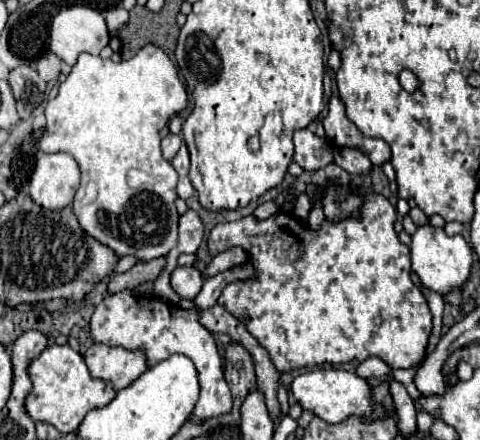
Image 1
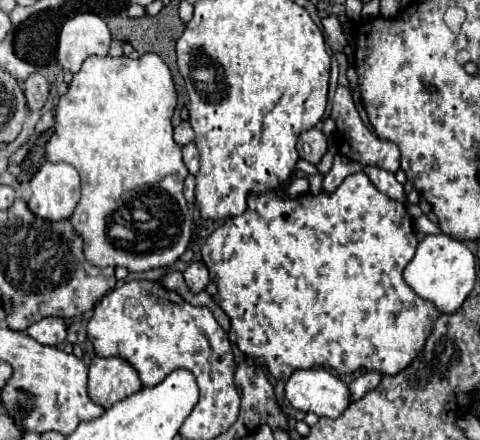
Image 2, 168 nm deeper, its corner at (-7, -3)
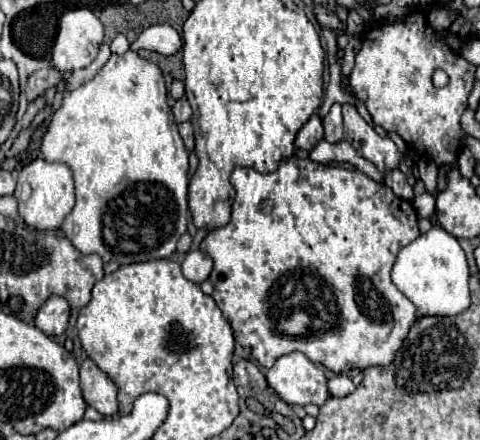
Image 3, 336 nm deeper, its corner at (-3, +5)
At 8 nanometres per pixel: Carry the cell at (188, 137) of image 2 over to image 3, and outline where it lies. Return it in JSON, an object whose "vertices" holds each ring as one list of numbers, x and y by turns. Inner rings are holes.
{"vertices":[[186,98,178,100,178,102,174,104,172,112,174,112,174,120,176,120,178,124,182,124,182,122,188,122,188,120,190,120,190,116,192,116,192,108,188,106]]}

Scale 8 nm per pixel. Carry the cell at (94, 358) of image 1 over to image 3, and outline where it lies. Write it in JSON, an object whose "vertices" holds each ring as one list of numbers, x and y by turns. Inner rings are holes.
{"vertices":[[86,358,80,366,80,388,82,388,84,400,92,408,96,408,102,416,112,416,118,412,116,384,90,358]]}

